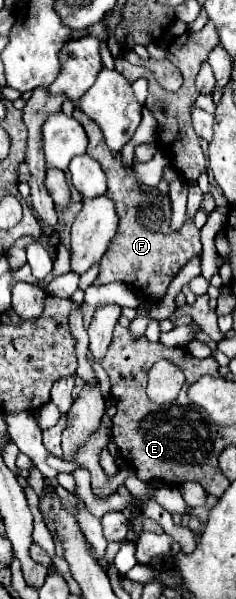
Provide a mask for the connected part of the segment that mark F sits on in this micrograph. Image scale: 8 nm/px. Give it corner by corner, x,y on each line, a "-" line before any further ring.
80,109
74,111
74,119
86,129
86,135
90,139
86,153
102,165
102,169
108,177
106,195
116,201
116,211
120,217
118,231
100,261
98,281
100,283
122,281
122,283
134,287
136,291
140,291
144,297
150,297
150,295
164,297
174,275
192,257
198,257
202,253
200,229
196,229
192,219
186,219
178,231
172,229
170,227
170,221
172,221
170,195
160,193
156,187
144,189
136,177
136,171
132,169
132,165
124,165
122,153
112,153
112,149
108,149
100,127
90,117
84,117
84,113

